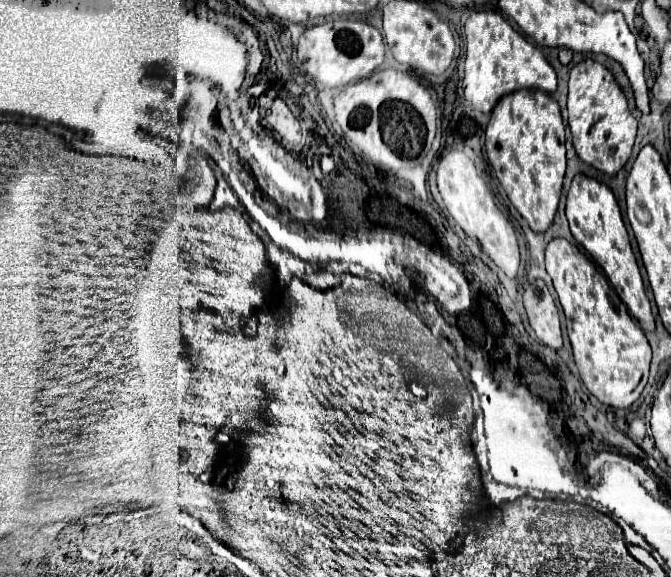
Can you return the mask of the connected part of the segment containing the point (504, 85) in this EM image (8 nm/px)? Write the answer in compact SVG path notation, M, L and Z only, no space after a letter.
M474 11L466 25L466 61L462 89L466 101L482 111L492 113L494 105L518 89L540 89L546 93L556 91L556 73L546 61L542 51L538 51L530 41L524 39L500 13L494 11Z

